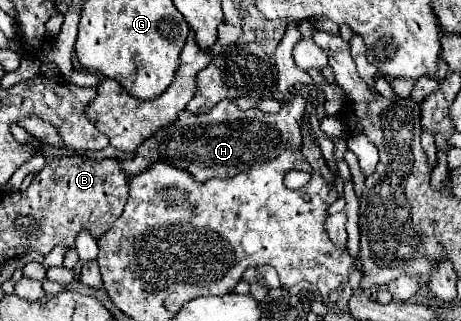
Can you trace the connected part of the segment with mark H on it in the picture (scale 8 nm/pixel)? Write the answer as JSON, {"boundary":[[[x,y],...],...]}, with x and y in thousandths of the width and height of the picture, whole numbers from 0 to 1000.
{"boundary":[[[627,65],[618,115],[610,121],[594,184],[605,221],[605,283],[618,296],[610,315],[610,346],[588,358],[575,346],[523,346],[505,315],[475,315],[453,352],[419,358],[410,346],[393,346],[384,383],[341,408],[323,439],[315,439],[302,464],[293,495],[262,502],[262,526],[289,551],[315,533],[332,502],[362,502],[388,526],[410,533],[427,564],[449,564],[462,551],[505,551],[518,533],[540,526],[549,508],[588,502],[588,470],[610,470],[614,452],[636,452],[640,464],[653,458],[653,402],[649,377],[657,364],[657,340],[666,315],[653,296],[631,296],[640,259],[675,259],[675,240],[644,215],[636,196],[636,146],[653,128],[644,97],[644,72]]]}

